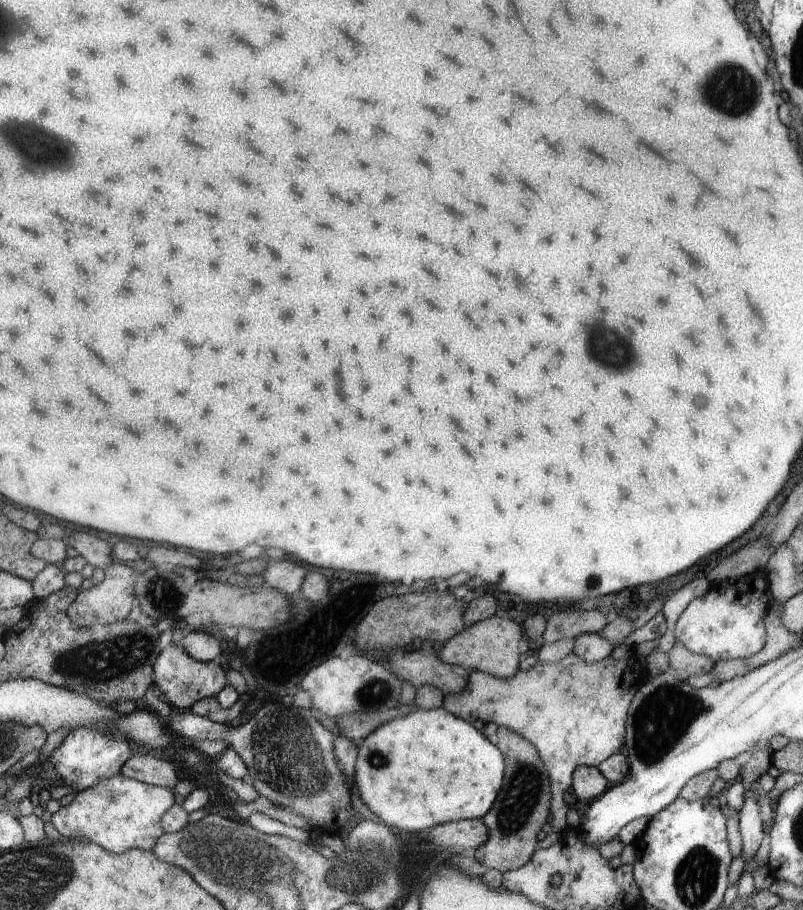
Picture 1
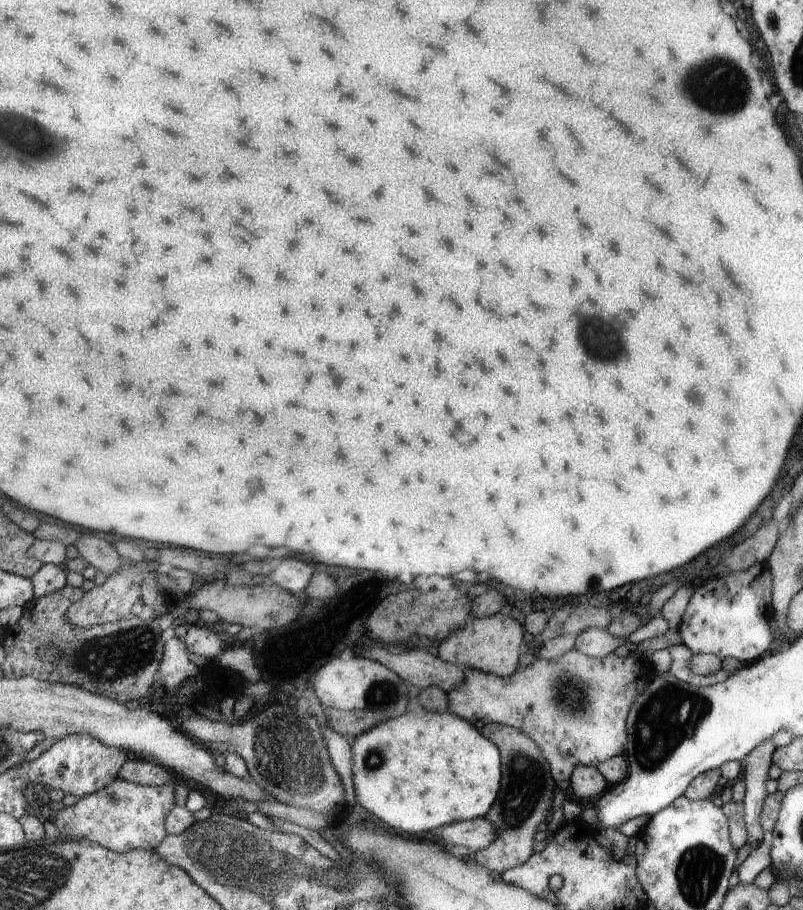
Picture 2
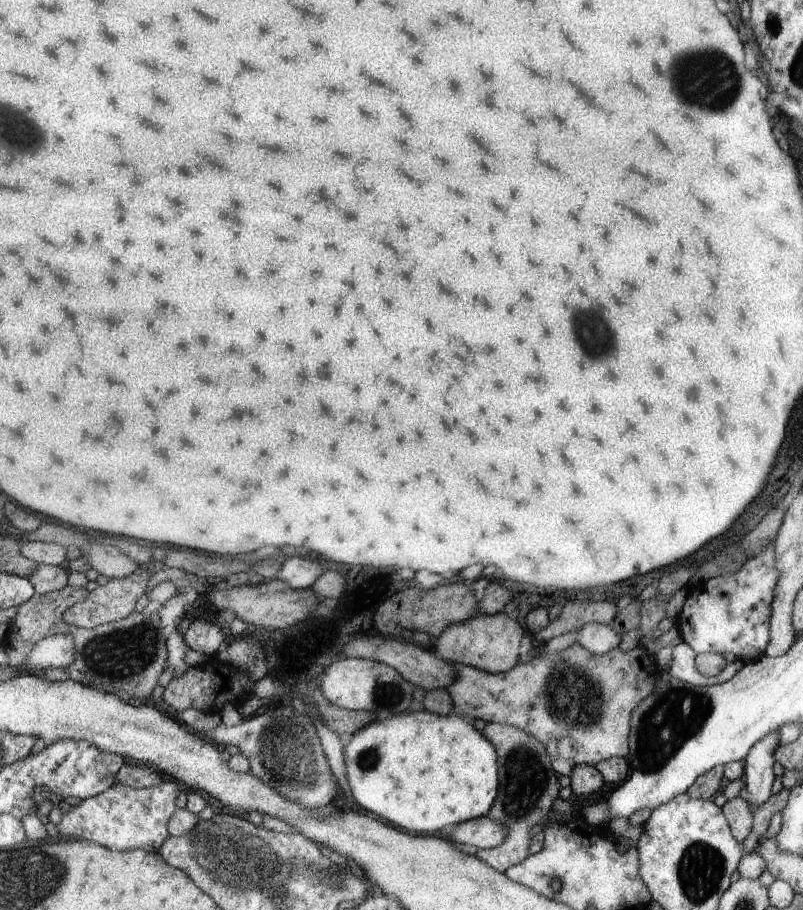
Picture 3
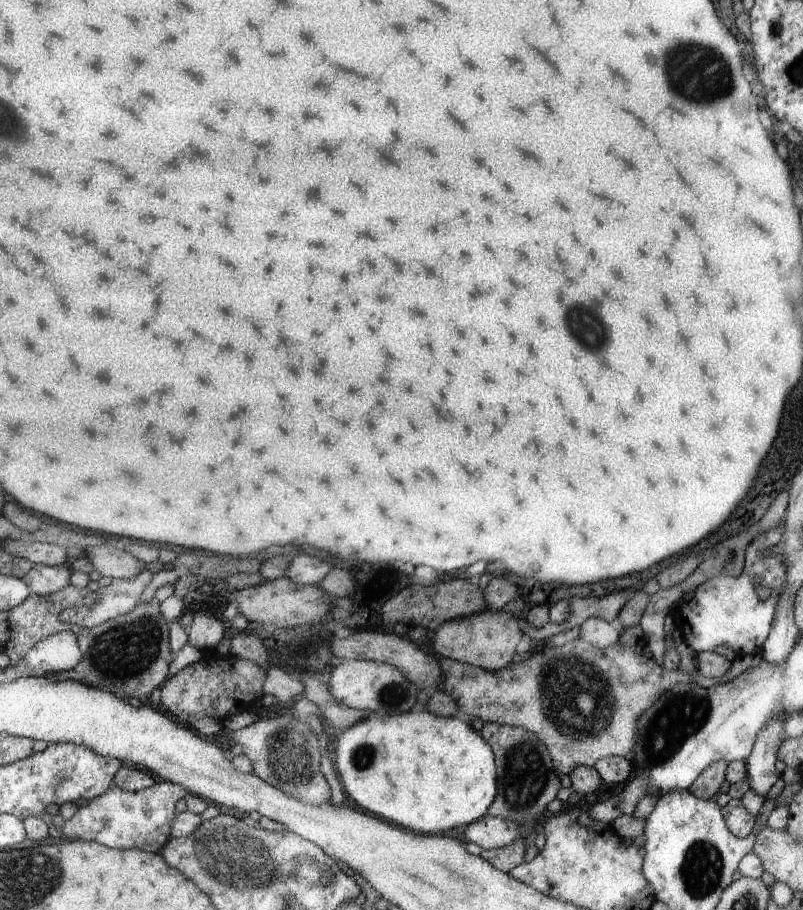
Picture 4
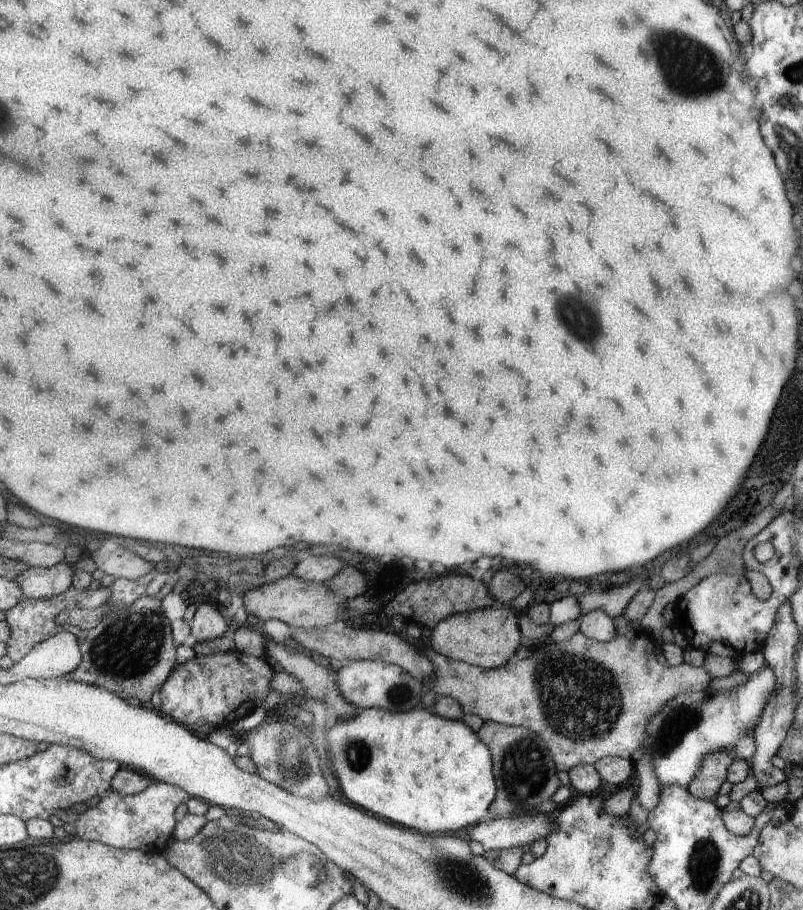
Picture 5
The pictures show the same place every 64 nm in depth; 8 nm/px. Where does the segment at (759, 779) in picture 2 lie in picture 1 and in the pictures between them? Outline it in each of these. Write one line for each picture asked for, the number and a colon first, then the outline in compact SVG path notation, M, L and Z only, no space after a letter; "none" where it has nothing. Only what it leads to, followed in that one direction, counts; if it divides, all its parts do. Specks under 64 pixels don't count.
1: M759 784L753 786L753 790L749 790L745 794L745 802L743 802L743 808L739 810L739 834L741 834L741 858L743 858L743 872L749 868L751 860L755 858L759 846L761 846L761 840L763 840L763 834L765 834L765 828L763 828L763 820L761 820L761 812L759 812L759 806L757 806L757 792L761 792Z

